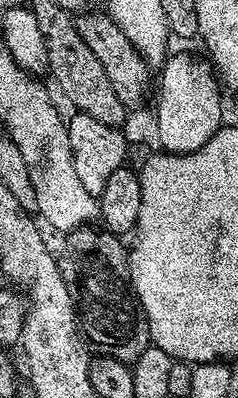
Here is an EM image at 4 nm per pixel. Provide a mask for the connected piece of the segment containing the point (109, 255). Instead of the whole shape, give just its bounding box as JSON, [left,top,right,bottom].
[58,225,151,365]

